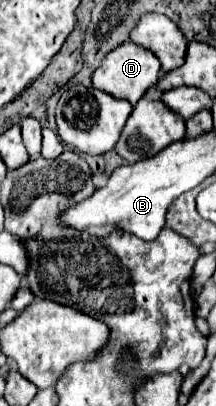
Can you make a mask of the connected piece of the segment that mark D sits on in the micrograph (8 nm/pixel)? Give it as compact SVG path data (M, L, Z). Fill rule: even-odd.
M129 40L127 44L121 44L119 48L115 48L113 52L109 52L105 56L103 64L93 72L93 86L115 98L123 98L135 106L139 102L139 98L143 98L143 94L159 82L159 78L161 78L159 60L155 60L155 56L151 56L151 52L147 52L145 48L139 48L137 44L133 44Z

